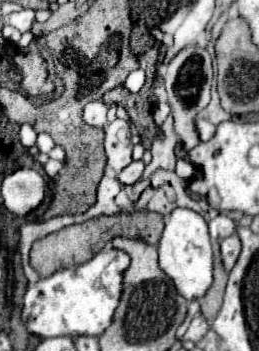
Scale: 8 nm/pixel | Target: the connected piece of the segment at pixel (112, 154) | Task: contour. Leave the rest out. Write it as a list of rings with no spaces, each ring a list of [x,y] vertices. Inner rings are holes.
[[[116,119],[106,125],[106,155],[108,167],[120,173],[126,165],[132,163],[132,141],[130,141],[130,125],[124,119]]]

